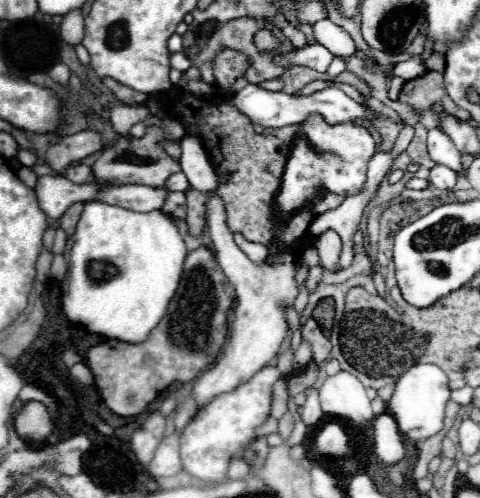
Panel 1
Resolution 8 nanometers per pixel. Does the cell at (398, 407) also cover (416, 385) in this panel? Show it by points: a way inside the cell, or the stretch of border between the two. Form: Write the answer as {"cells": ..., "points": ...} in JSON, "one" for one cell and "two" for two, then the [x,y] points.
{"cells":"one","points":[[409,396]]}

